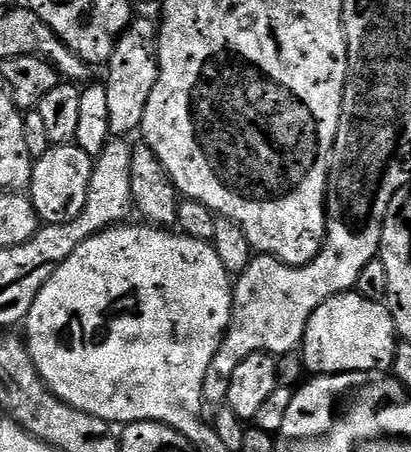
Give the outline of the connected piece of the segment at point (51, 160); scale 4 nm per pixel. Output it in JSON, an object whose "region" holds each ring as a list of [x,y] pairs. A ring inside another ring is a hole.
{"region":[[[77,144],[52,145],[45,155],[34,158],[35,166],[29,186],[29,196],[40,222],[48,225],[64,225],[76,221],[85,211],[87,196],[91,190],[93,158]]]}

